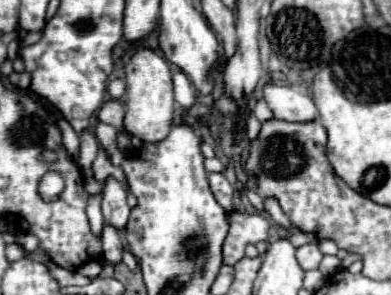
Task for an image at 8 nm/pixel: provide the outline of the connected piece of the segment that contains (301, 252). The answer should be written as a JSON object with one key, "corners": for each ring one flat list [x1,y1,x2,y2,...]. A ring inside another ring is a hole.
{"corners":[[316,243,302,245,302,247,298,247,298,251,296,251,296,259,298,259,298,263,300,263,306,271,308,271,308,269,318,269,322,257,324,257,324,255,320,253,320,249,318,249]]}

